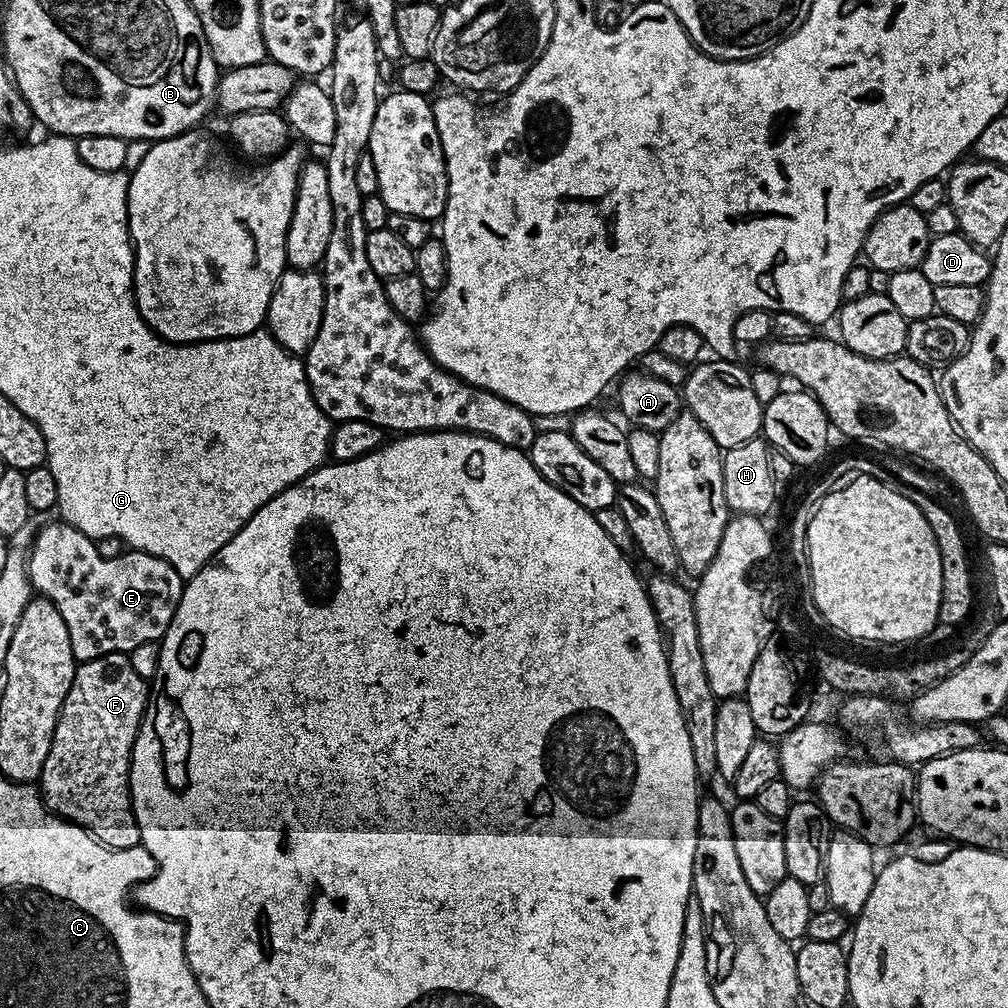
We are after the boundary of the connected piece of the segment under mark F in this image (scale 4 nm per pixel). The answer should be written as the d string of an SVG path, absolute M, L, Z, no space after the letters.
M115 652L77 663L74 682L70 682L70 690L62 702L50 754L46 754L46 766L42 766L38 781L38 791L50 812L82 826L97 842L111 848L141 847L140 827L132 809L130 769L132 747L149 703L149 685L134 671L127 654Z

